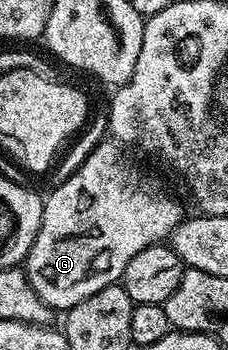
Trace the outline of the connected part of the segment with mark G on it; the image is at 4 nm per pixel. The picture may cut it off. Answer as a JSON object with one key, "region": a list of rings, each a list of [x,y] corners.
{"region":[[[106,139],[86,155],[85,162],[50,197],[44,198],[41,226],[25,256],[23,268],[35,295],[54,311],[68,311],[75,303],[83,303],[87,295],[118,284],[127,263],[135,259],[139,251],[168,238],[183,220],[180,203],[159,182],[144,177],[131,162],[125,161],[121,152],[123,149],[118,142]]]}

